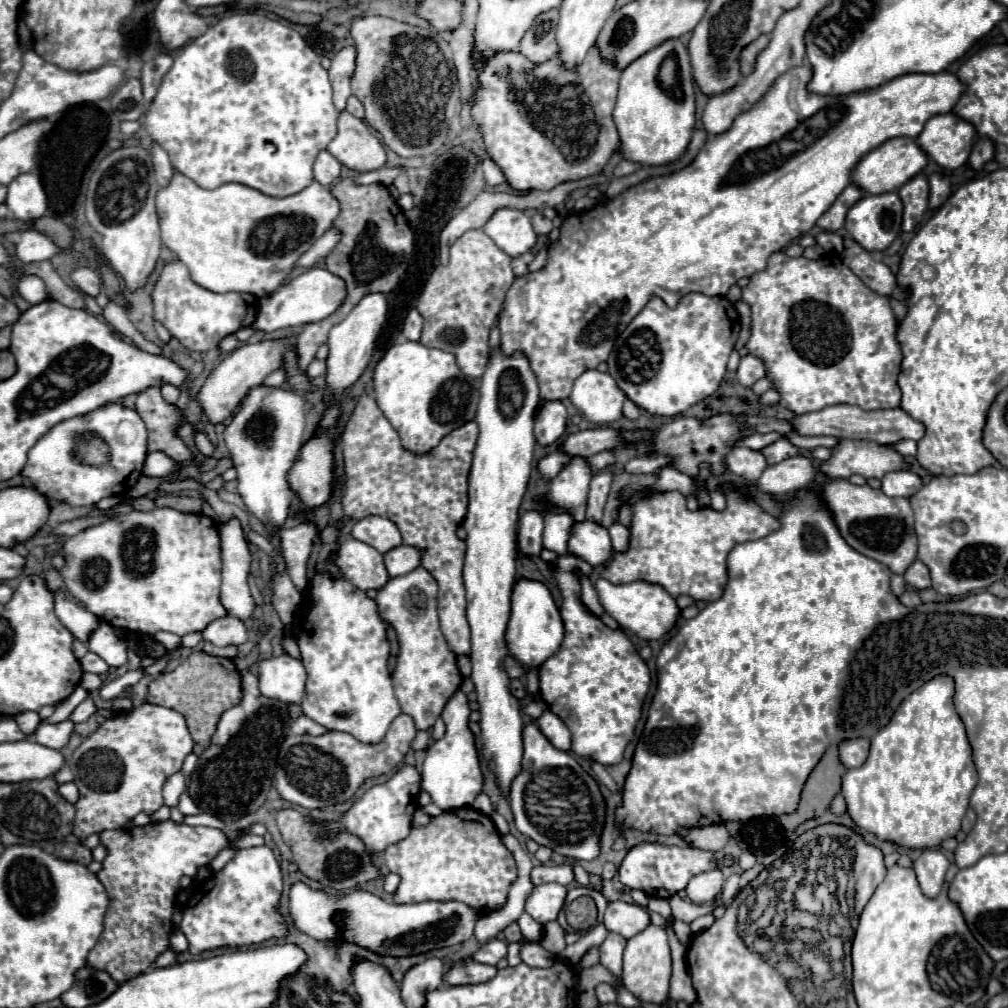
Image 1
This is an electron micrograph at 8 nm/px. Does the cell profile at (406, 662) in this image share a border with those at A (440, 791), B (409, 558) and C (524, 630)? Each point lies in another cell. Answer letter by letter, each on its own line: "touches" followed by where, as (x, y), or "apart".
A: touches (448, 700)
B: touches (405, 573)
C: apart

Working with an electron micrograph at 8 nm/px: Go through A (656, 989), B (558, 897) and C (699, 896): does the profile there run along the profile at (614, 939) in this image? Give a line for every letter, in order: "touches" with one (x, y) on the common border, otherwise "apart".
A: touches (622, 956)
B: apart
C: apart

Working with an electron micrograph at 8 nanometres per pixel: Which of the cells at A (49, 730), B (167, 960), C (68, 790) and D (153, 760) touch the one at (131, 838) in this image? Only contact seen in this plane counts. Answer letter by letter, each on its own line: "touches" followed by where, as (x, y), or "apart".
A: apart
B: touches (158, 955)
C: apart
D: touches (112, 829)

